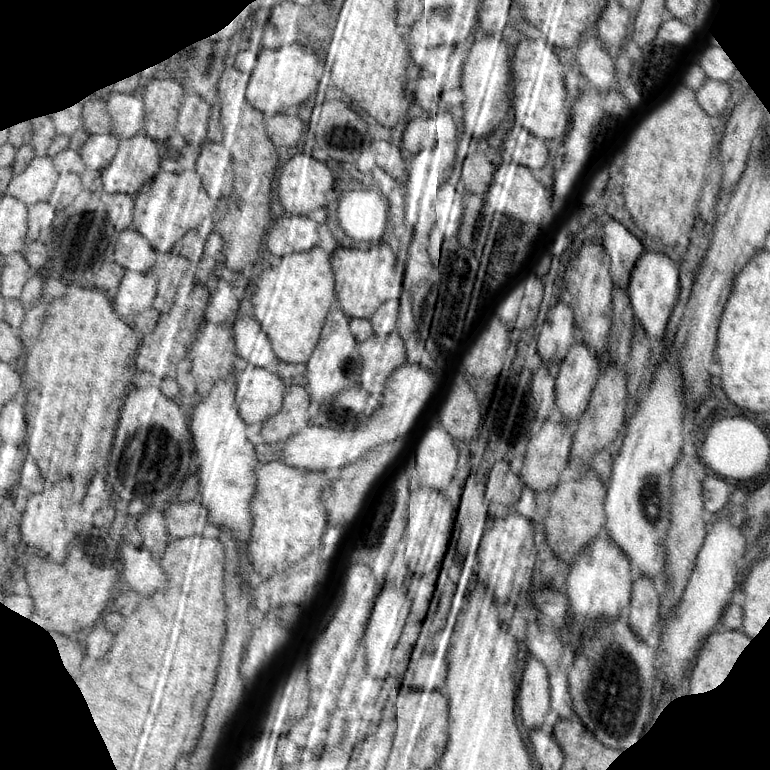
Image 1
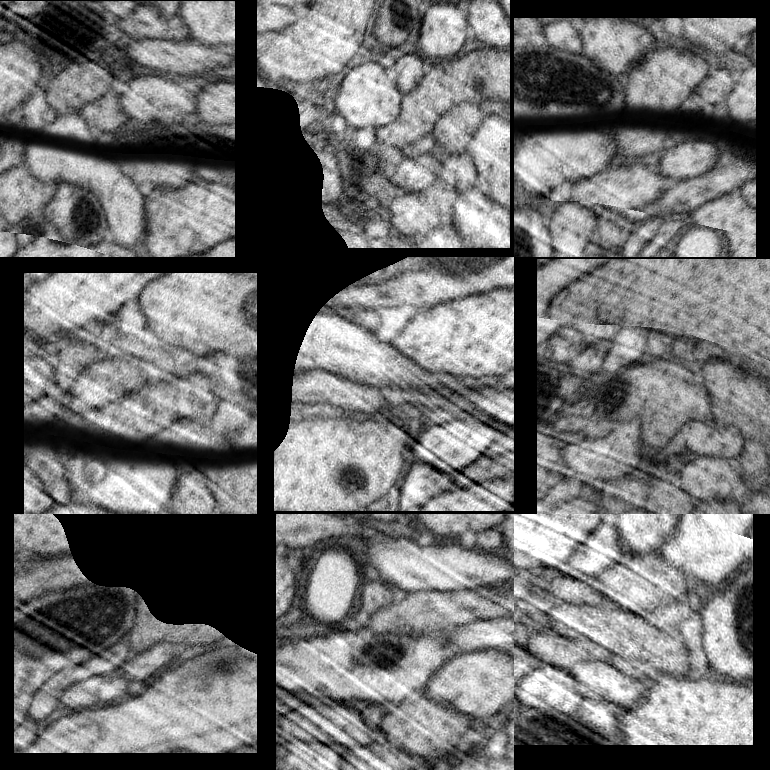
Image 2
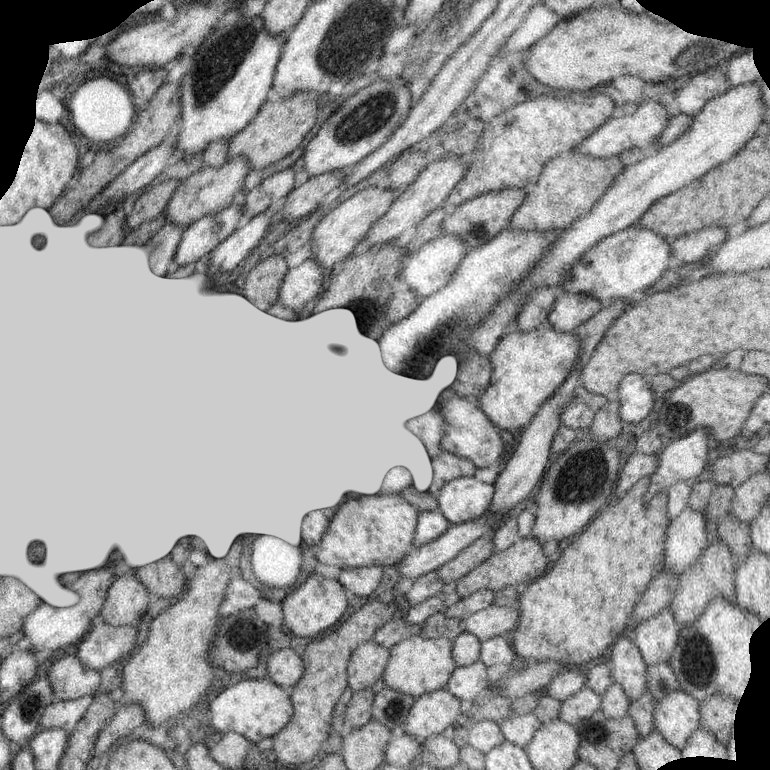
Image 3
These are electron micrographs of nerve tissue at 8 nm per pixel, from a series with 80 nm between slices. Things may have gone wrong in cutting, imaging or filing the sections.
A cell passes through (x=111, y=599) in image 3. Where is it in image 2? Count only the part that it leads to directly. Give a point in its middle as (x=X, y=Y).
(x=572, y=232)

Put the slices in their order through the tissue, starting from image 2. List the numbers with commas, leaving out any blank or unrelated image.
2, 1, 3

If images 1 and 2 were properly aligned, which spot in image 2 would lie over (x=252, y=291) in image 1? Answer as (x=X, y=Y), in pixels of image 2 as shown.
(x=539, y=565)

